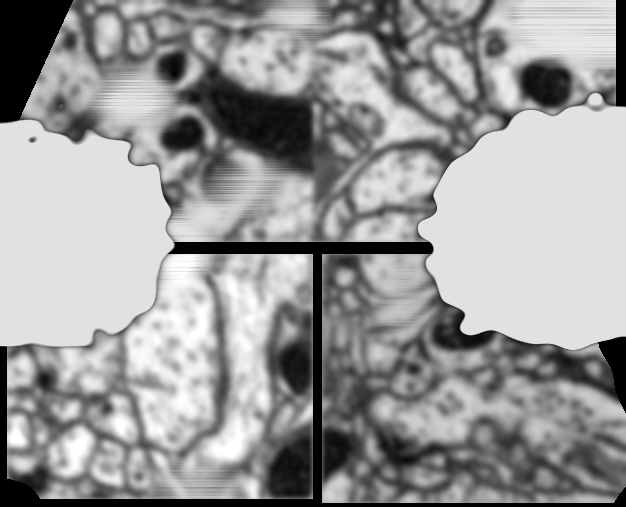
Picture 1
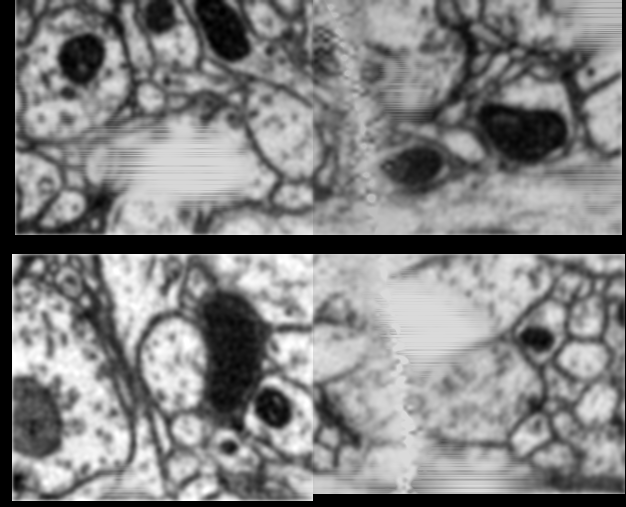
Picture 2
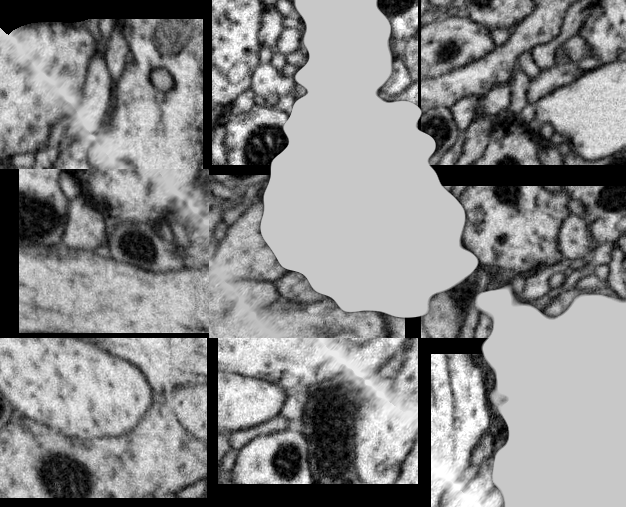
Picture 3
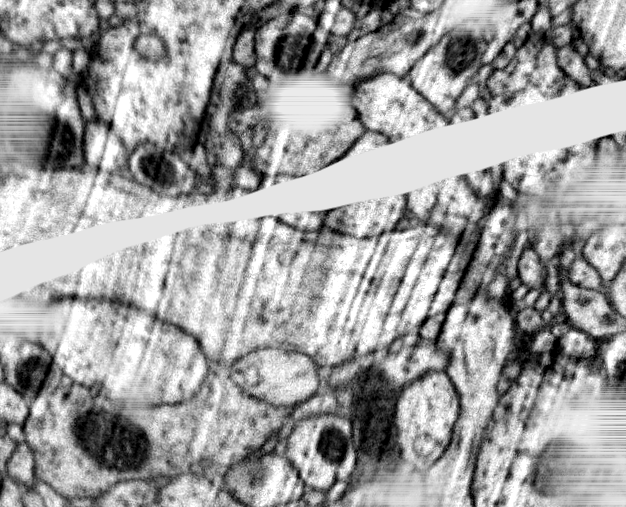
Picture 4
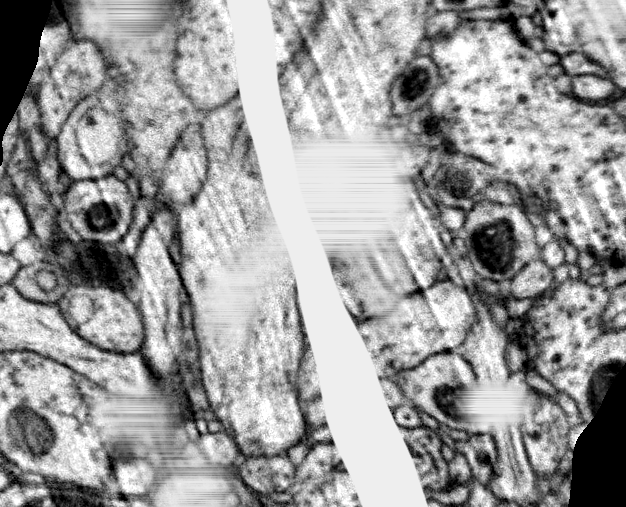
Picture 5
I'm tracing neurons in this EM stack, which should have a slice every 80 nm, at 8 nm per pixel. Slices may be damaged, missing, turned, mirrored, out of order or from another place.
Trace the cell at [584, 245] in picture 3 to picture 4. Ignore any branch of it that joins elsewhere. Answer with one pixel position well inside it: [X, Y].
[607, 155]

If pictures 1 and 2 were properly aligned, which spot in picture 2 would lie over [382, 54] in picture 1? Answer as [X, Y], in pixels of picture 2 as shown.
[119, 220]

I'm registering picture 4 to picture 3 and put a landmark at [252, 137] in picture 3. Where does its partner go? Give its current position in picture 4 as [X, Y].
[280, 46]

